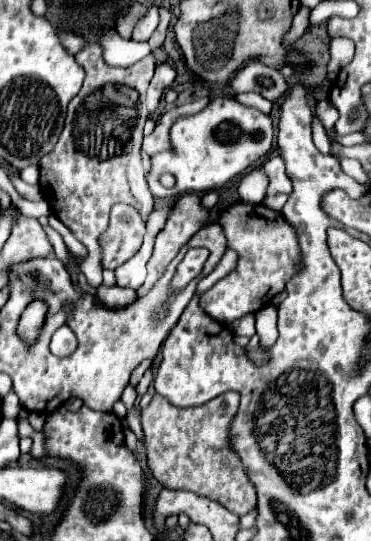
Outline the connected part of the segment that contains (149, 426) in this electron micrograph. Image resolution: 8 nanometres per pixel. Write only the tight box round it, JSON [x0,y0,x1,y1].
[143,392,257,516]

